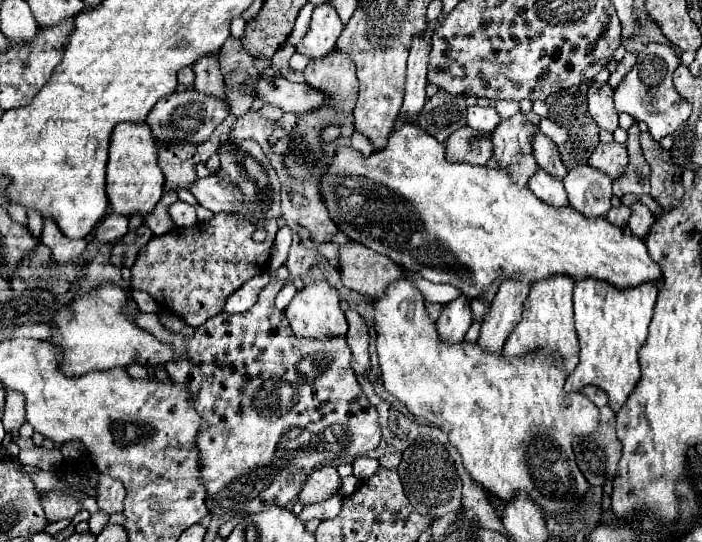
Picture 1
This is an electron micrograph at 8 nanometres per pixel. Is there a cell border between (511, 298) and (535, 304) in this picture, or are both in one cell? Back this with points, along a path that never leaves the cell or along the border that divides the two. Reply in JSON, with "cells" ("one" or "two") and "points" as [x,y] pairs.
{"cells":"two","points":[[502,350],[508,335],[510,335],[512,329],[516,327],[521,319],[523,304],[528,298],[530,285]]}

